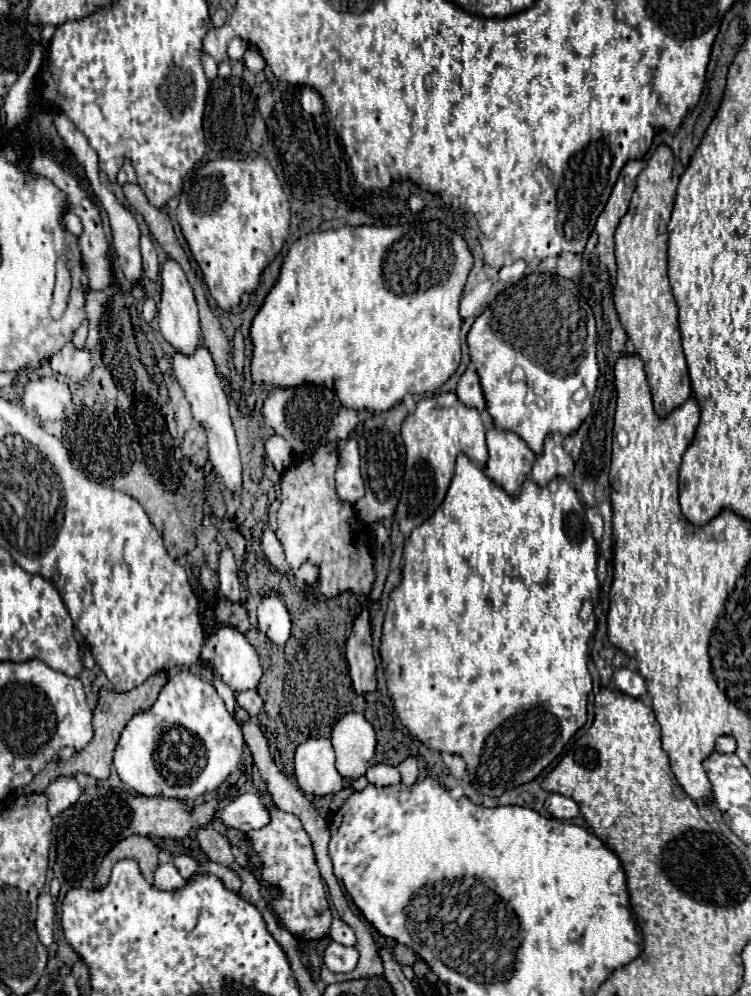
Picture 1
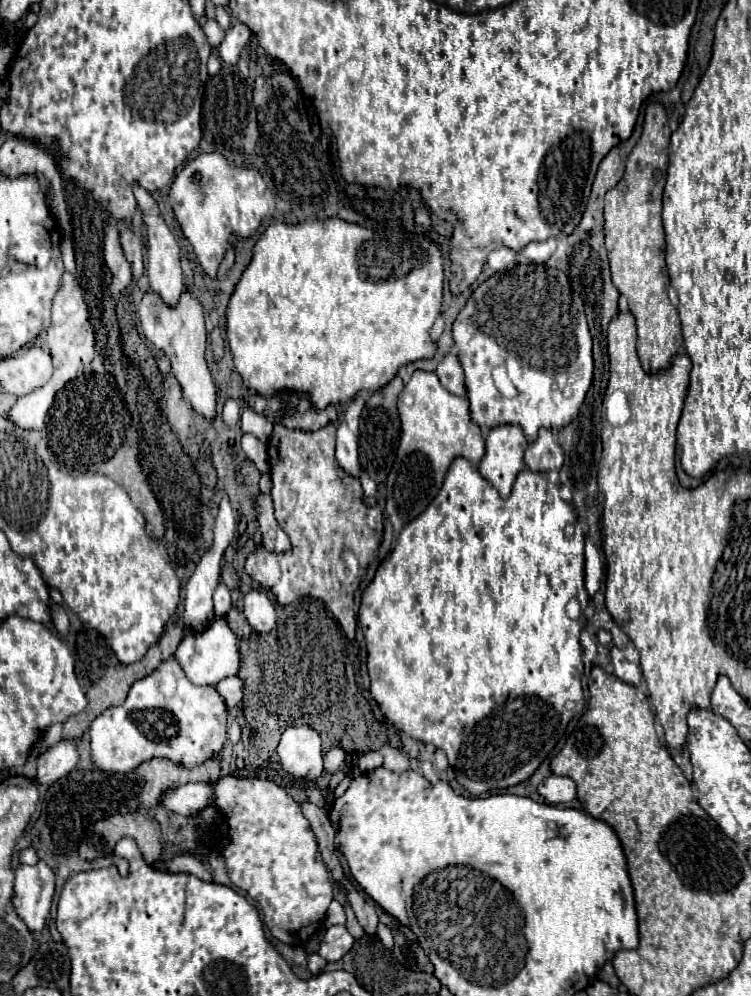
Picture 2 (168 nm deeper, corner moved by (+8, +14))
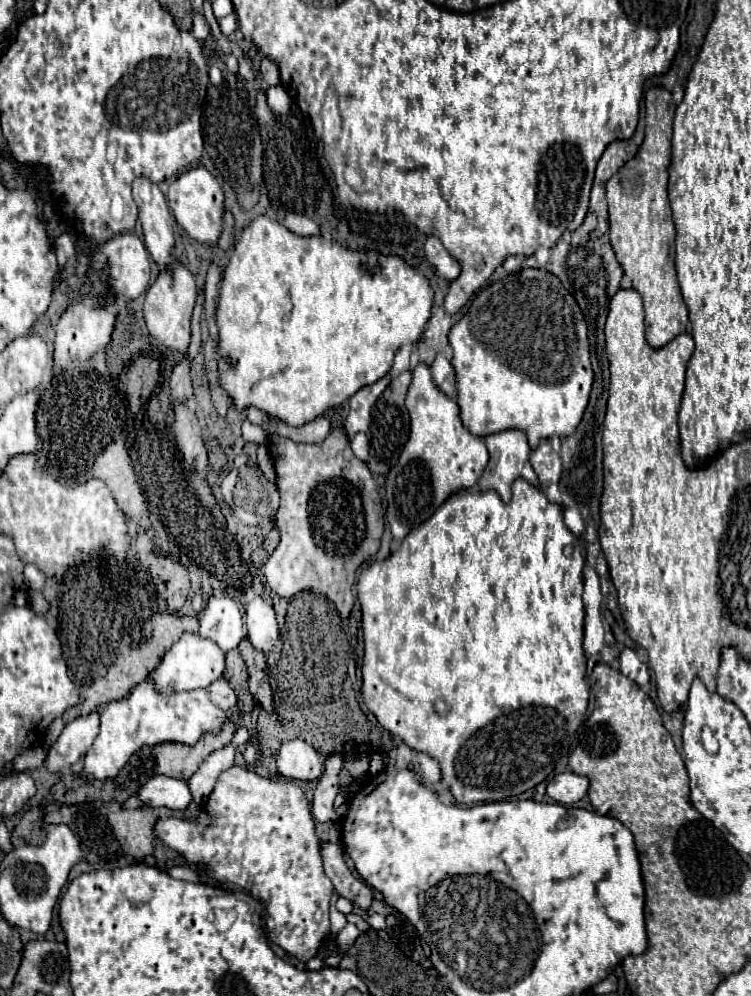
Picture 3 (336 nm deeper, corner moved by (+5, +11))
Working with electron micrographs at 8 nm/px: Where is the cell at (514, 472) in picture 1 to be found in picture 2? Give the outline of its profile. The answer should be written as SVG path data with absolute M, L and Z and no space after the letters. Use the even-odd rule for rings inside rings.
M502 424L486 434L486 452L478 464L478 472L508 498L516 474L524 468L524 450L528 442L520 426Z

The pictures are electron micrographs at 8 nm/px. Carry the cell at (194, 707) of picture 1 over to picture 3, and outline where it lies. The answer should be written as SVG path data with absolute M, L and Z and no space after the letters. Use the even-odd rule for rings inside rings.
M151 681L139 683L129 697L111 701L101 709L101 731L83 759L83 773L95 779L115 777L129 761L135 749L143 745L155 745L159 741L179 741L193 745L203 733L217 733L225 721L225 711L207 701L205 689L187 693L173 693L171 697L159 697Z

